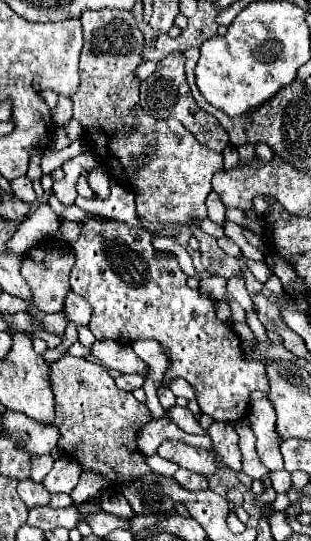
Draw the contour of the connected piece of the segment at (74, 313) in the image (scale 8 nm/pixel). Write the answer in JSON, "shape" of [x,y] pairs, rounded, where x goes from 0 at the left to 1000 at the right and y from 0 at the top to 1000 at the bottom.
{"shape":[[[222,538],[215,549],[209,549],[203,579],[215,582],[222,593],[235,593],[248,601],[280,601],[286,586],[293,586],[293,564],[260,545],[241,545],[235,538]]]}

